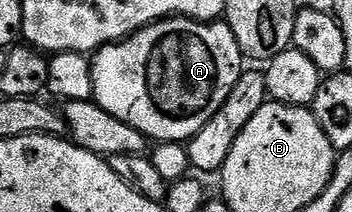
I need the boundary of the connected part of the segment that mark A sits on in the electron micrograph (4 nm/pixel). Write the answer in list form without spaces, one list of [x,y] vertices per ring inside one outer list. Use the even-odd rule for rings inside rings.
[[[172,17],[160,19],[135,31],[128,39],[120,39],[94,52],[91,59],[93,73],[94,100],[113,113],[117,121],[133,125],[148,140],[162,143],[180,143],[191,139],[221,109],[225,97],[237,85],[240,75],[245,70],[245,56],[233,37],[233,29],[225,21],[199,23],[195,19]]]

